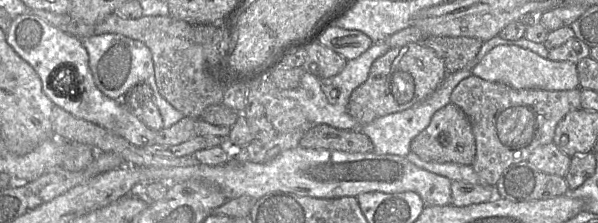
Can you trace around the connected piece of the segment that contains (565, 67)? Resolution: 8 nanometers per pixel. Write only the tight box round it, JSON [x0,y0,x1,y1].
[472,45,579,91]

